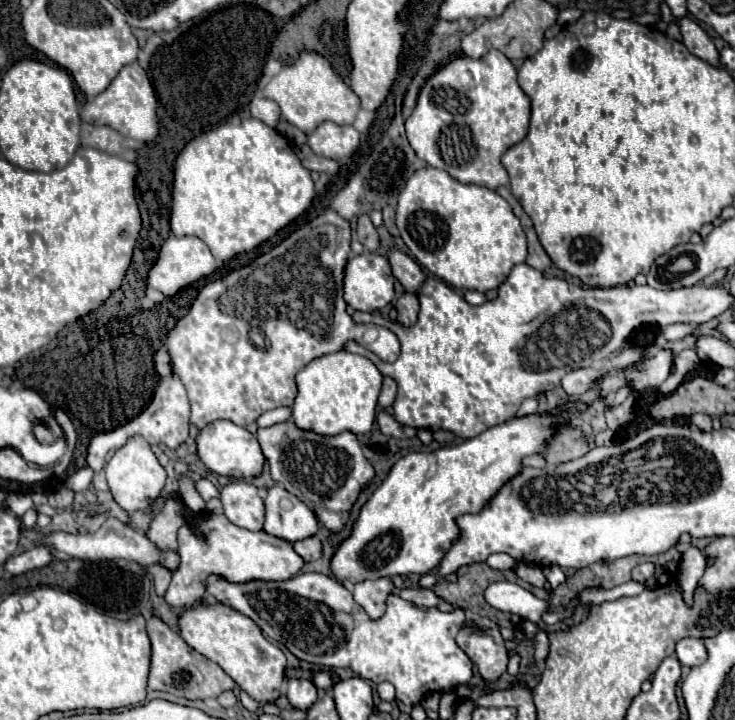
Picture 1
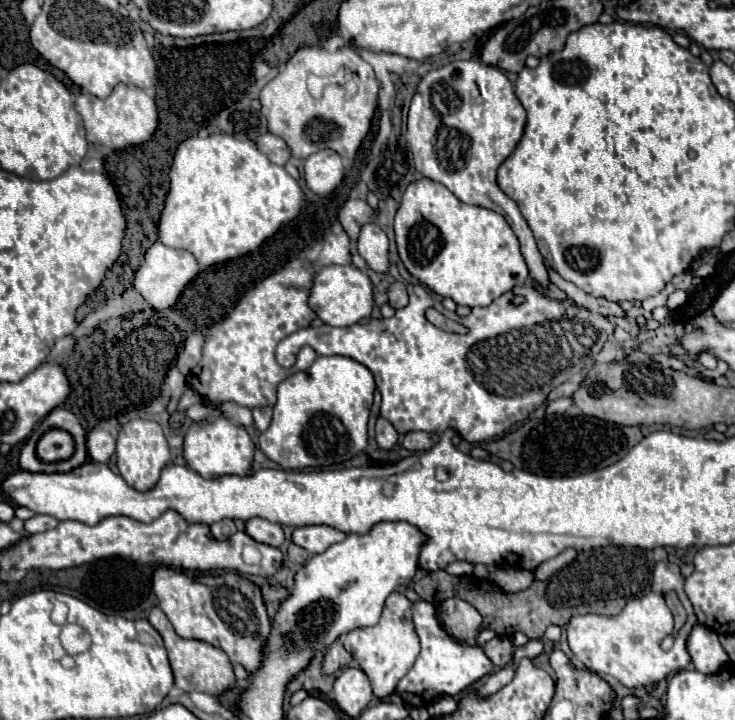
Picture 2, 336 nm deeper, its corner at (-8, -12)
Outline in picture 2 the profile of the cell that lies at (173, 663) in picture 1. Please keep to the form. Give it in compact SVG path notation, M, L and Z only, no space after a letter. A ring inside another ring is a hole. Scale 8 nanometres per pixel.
M157 606L149 614L149 622L161 634L161 638L165 642L177 688L181 688L183 692L205 692L205 694L211 694L211 696L221 696L225 690L231 690L235 686L233 666L231 666L229 658L225 656L225 652L221 652L219 648L213 648L205 642L185 640L185 638L177 636L173 626L169 624L167 616L163 614L163 610L157 608Z

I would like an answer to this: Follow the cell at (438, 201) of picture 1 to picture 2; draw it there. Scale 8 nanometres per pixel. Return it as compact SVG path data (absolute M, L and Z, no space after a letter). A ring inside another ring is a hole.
M421 178L407 186L401 206L395 214L395 240L399 258L415 278L419 278L435 294L453 298L463 306L489 306L495 298L515 286L521 286L529 278L529 268L525 264L525 258L521 256L519 240L505 218L493 210L463 204L443 184L429 178Z

